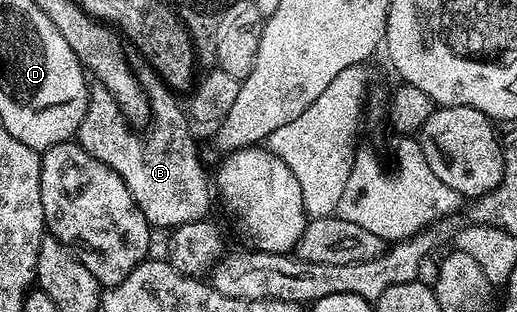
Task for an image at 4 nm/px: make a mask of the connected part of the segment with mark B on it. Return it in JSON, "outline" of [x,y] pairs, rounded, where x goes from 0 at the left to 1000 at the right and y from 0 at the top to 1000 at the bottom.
{"outline":[[[265,196],[259,221],[294,349],[288,429],[269,442],[263,433],[269,426],[244,388],[232,337],[219,321],[213,295],[186,269],[172,285],[170,343],[159,372],[159,397],[147,413],[145,452],[174,487],[182,513],[197,513],[197,526],[221,538],[221,551],[236,564],[244,603],[251,603],[251,628],[259,628],[267,667],[275,667],[275,692],[282,692],[288,724],[338,731],[397,708],[404,696],[414,609],[408,593],[402,599],[402,558],[395,548],[387,481],[364,420],[366,369],[354,337],[348,343],[340,317],[346,311],[280,196]]]}

